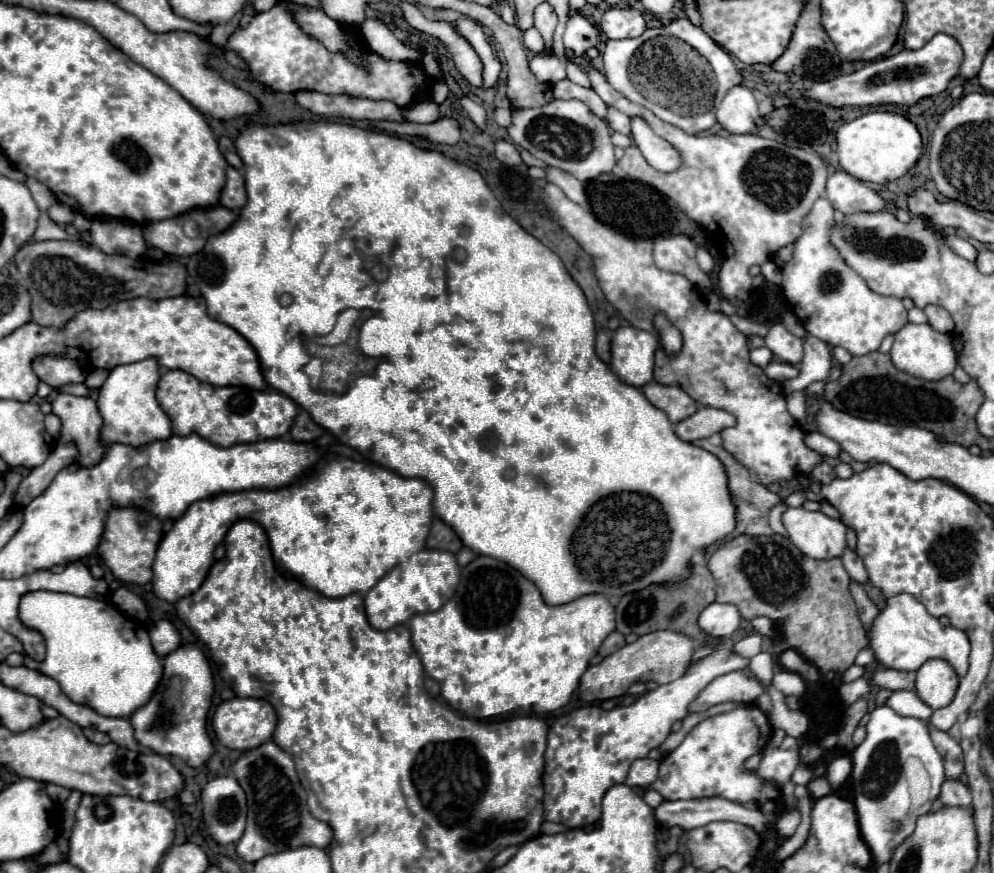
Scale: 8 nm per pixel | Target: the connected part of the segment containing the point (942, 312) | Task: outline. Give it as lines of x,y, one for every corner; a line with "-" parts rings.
927,305
923,311
929,317
929,325
933,329
937,329
941,333
951,333
953,331
955,323
953,323
953,319
951,319
951,315
949,315
947,309
943,309
939,305

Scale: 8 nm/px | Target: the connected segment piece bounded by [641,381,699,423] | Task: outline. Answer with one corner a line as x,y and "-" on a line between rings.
651,381
641,387
641,391
655,407
663,409
669,415
671,423
679,423
681,419
687,419
699,409
697,401
693,401
679,385
661,385

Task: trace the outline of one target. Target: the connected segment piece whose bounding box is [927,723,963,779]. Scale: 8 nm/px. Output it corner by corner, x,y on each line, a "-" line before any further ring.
927,723
927,727
929,727
931,739
933,739
937,751
943,755
945,777
947,779
959,779
963,775
963,753
961,753
961,745
951,735
947,735
945,731
939,731
939,729
935,729
929,723

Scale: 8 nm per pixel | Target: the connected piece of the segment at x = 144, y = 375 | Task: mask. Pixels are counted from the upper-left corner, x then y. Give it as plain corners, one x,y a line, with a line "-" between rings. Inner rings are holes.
149,357
137,363
129,365
117,365
111,369
107,381
99,389
97,405
99,413
103,417
103,427
99,431
99,441
103,445
111,443
127,443
133,447
141,447
149,441
157,439
167,439
171,435
171,423
165,411
161,411
157,399
155,399
155,389
159,381
159,363
157,359
-
151,435
151,439
149,439

